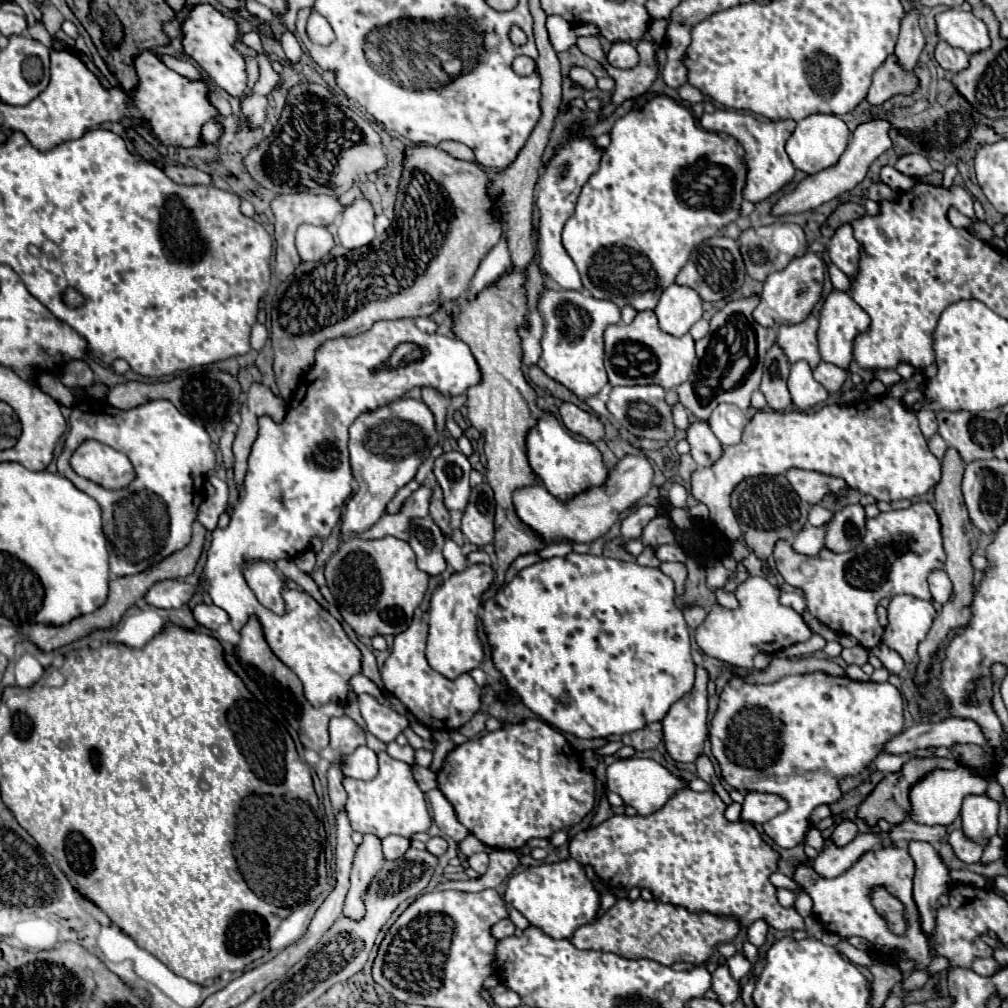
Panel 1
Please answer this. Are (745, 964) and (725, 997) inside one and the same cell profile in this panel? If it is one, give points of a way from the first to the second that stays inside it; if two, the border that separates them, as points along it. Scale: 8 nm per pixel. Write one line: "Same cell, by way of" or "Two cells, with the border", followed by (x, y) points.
Two cells, with the border (724, 961), (728, 965), (728, 968), (730, 969), (732, 976), (738, 981)

